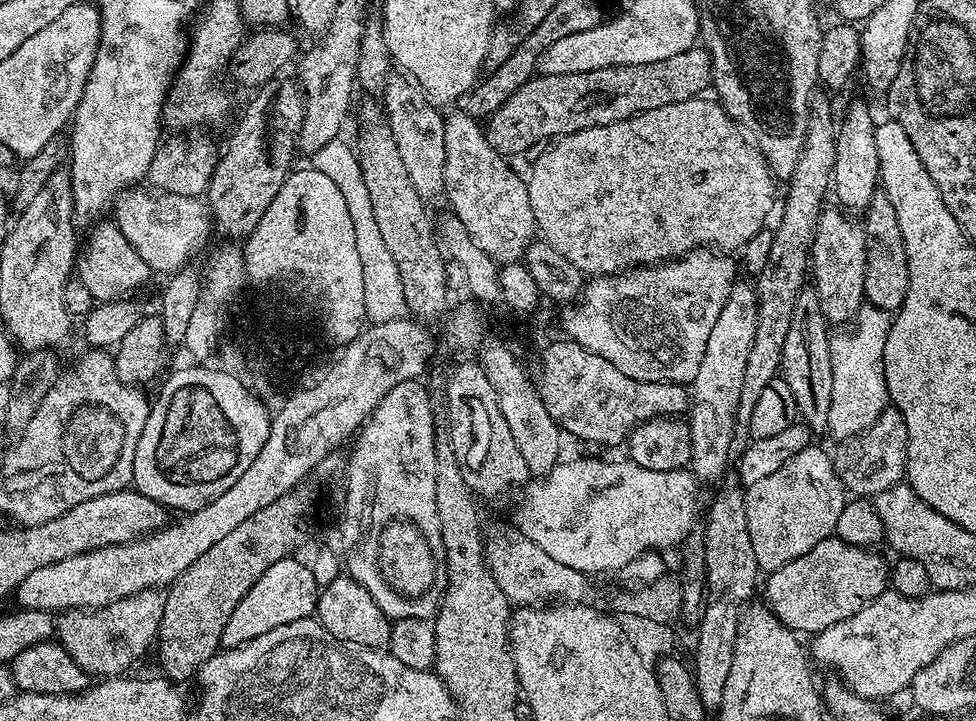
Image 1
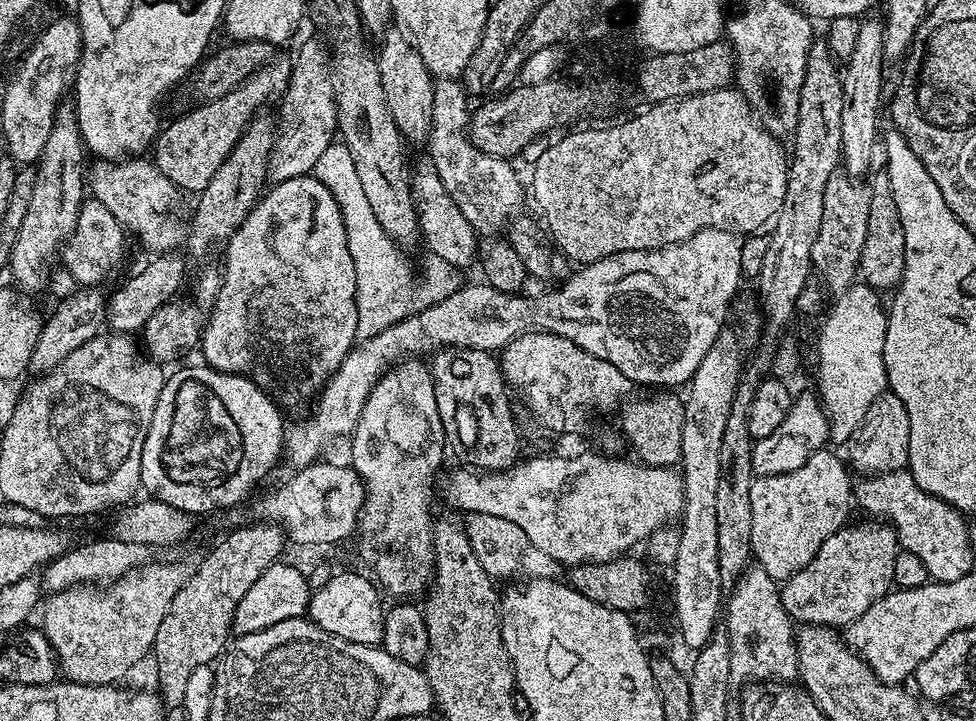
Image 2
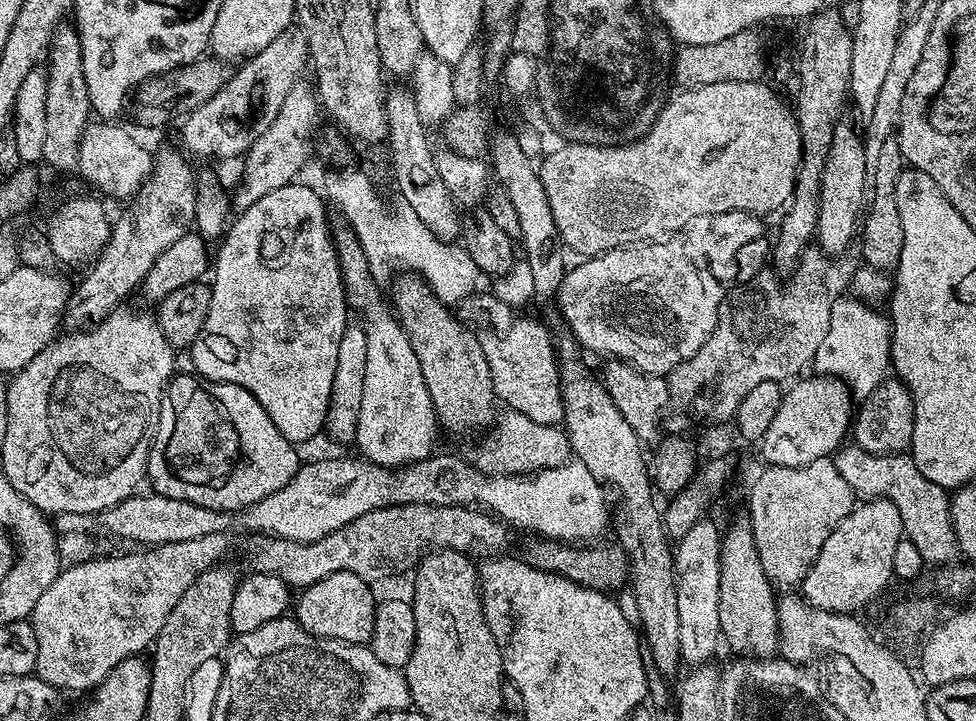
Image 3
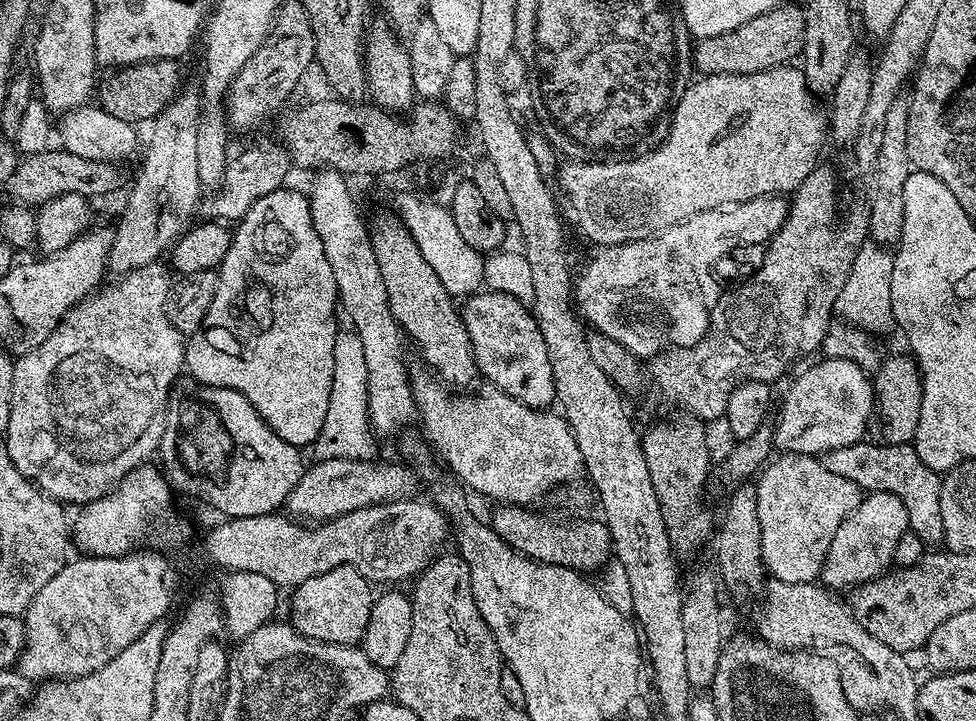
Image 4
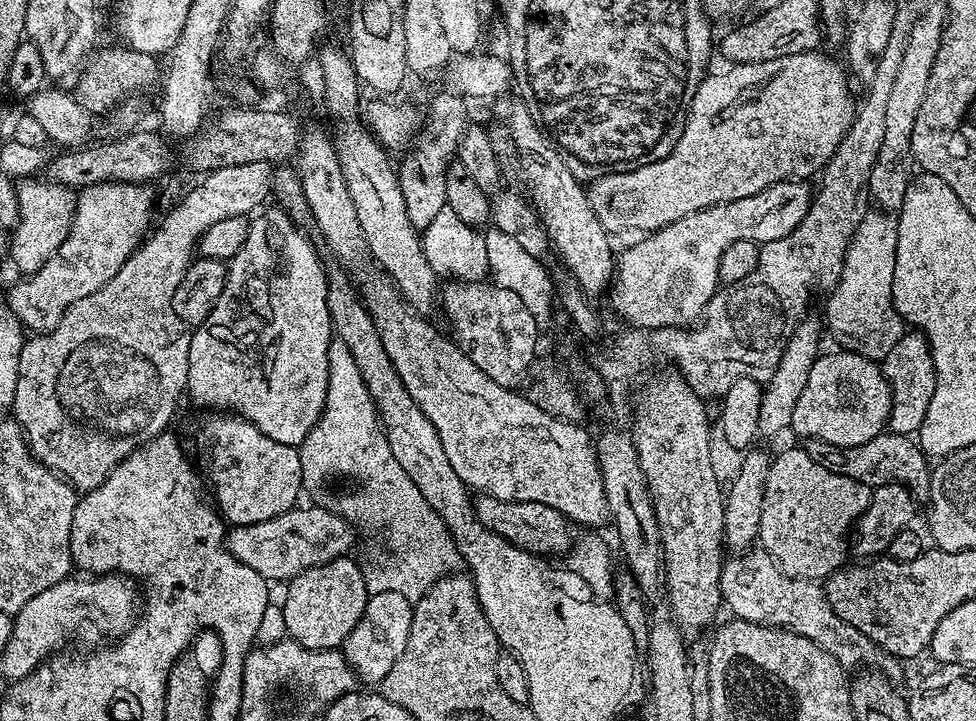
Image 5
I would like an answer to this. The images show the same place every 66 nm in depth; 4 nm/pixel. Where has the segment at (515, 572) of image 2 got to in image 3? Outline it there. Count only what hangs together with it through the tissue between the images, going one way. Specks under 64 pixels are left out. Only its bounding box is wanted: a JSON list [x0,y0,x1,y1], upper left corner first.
[248,504,510,590]

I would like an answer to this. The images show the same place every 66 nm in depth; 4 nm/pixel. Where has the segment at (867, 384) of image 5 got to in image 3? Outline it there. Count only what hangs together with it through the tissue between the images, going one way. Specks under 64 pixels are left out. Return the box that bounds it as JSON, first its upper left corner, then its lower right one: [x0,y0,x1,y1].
[758,375,854,468]

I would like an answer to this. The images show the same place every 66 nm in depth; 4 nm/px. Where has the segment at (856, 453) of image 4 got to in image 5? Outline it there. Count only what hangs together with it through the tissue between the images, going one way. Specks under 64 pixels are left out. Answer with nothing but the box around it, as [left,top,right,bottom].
[810,430,930,501]

